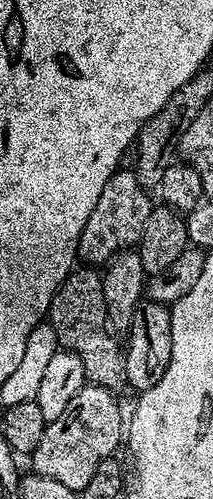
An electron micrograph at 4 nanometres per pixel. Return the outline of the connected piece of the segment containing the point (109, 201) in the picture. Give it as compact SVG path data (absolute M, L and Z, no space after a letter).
M117 170L102 186L102 194L98 197L98 206L90 213L86 226L82 226L80 235L79 259L88 266L104 266L121 250L132 250L139 245L142 238L142 226L154 207L149 189L138 182L135 171Z

